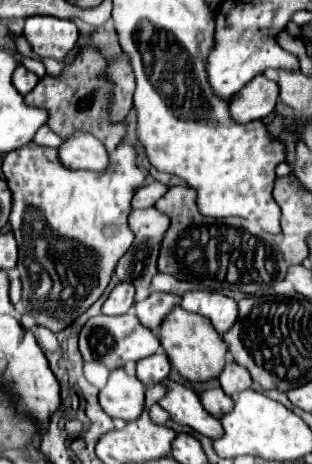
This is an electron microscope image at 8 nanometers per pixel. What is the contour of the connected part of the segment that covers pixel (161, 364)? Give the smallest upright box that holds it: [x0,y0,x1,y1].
[136,352,170,384]

